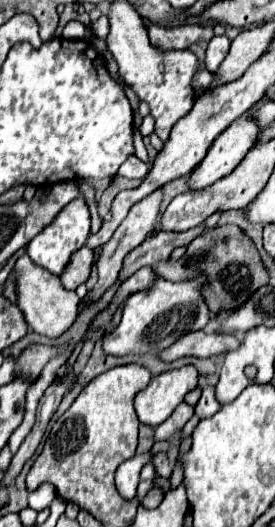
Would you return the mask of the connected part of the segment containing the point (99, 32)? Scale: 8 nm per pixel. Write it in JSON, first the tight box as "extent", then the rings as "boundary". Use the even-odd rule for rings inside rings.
{"extent":[91,16,109,38],"boundary":[[[101,16],[97,22],[91,24],[91,28],[93,28],[93,34],[97,38],[107,38],[109,36],[109,18],[107,16]]]}

